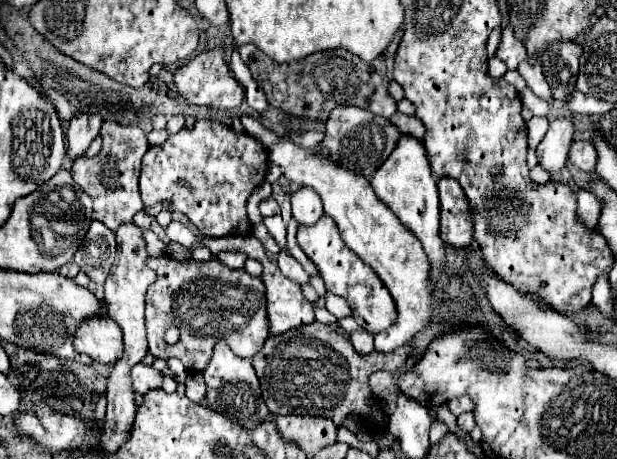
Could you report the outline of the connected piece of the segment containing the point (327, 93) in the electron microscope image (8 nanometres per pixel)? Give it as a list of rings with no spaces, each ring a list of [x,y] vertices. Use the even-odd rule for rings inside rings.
[[[254,44],[240,46],[240,56],[252,72],[252,78],[264,90],[268,104],[298,118],[326,122],[330,112],[342,104],[364,108],[372,114],[390,118],[396,112],[396,100],[388,94],[386,64],[382,56],[370,64],[346,50],[326,50],[310,54],[302,60],[278,64],[262,54]]]

